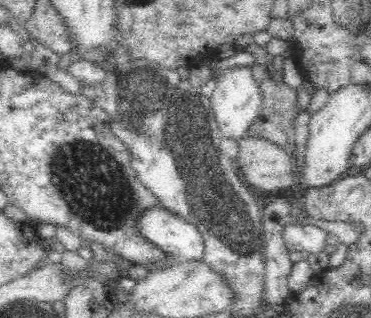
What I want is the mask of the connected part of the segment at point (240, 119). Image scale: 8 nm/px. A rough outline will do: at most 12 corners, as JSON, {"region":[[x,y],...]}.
{"region":[[236,63],[209,100],[223,140],[247,137],[262,105],[251,66]]}

